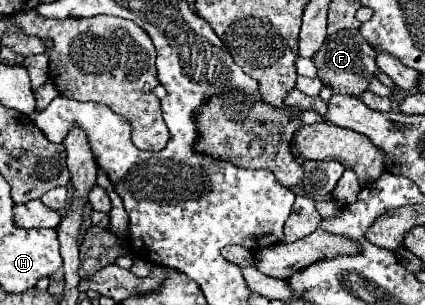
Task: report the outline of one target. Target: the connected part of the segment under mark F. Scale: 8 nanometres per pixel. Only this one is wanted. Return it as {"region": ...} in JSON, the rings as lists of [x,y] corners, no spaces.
{"region":[[[342,29],[334,37],[326,37],[320,51],[314,55],[314,63],[320,69],[320,79],[338,89],[338,93],[362,95],[368,81],[376,75],[376,51],[360,37],[358,29]]]}

